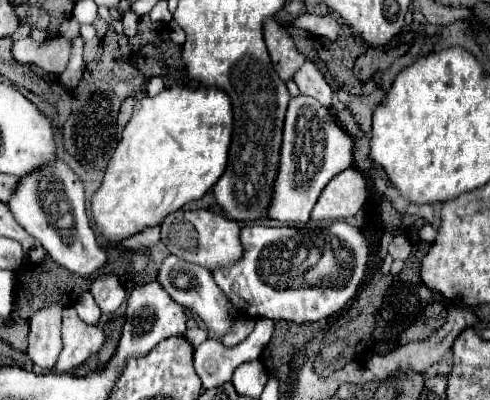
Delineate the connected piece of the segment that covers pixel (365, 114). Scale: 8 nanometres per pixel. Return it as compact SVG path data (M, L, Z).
M376 88L372 94L368 96L354 96L348 94L346 90L338 90L338 98L340 102L344 102L344 106L350 110L350 114L354 116L354 120L358 122L358 126L370 134L370 126L372 126L372 112L374 108L386 98L386 92L382 88Z

